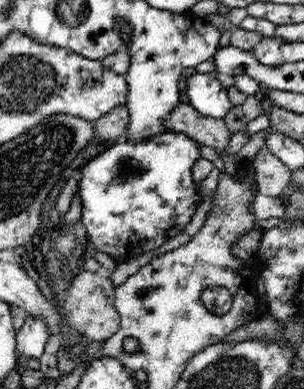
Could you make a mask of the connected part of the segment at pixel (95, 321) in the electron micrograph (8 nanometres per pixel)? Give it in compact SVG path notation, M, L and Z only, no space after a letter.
M82 269L68 286L63 308L68 323L86 340L105 340L117 332L120 316L115 308L115 285L110 277L101 277L97 271Z

